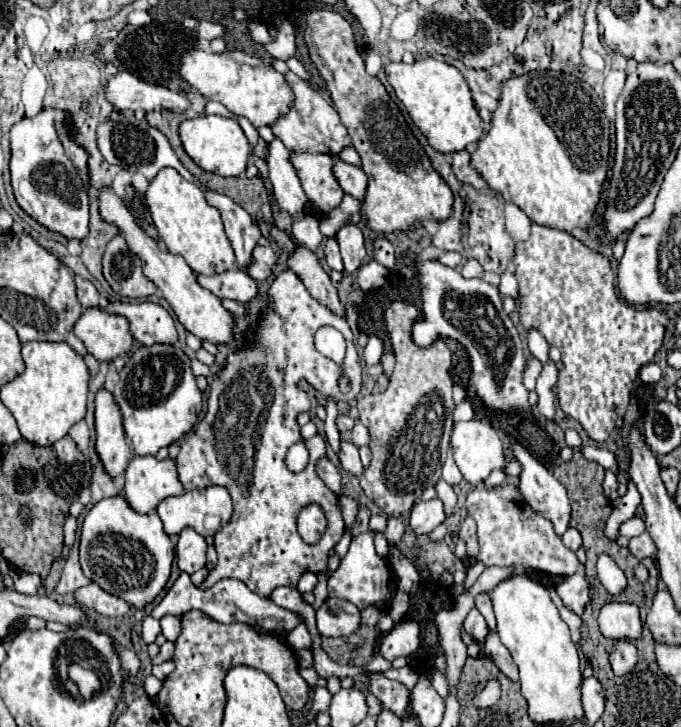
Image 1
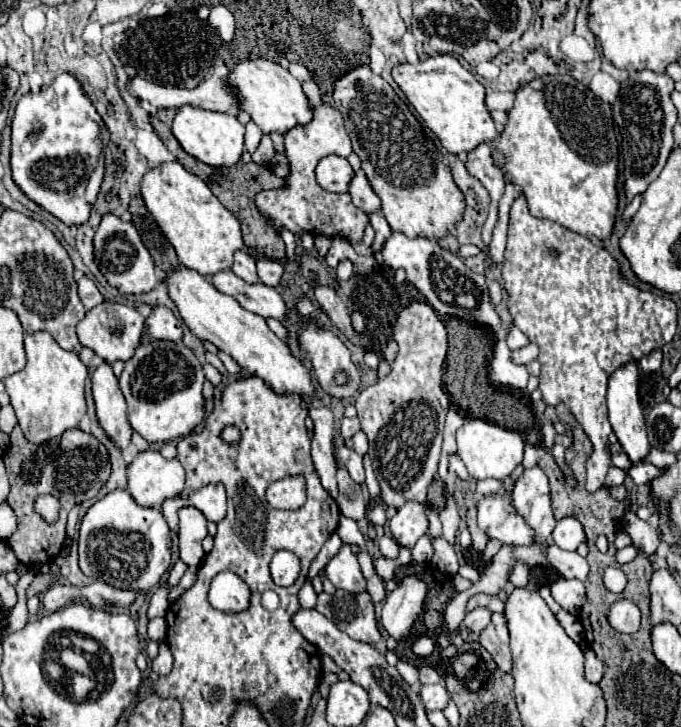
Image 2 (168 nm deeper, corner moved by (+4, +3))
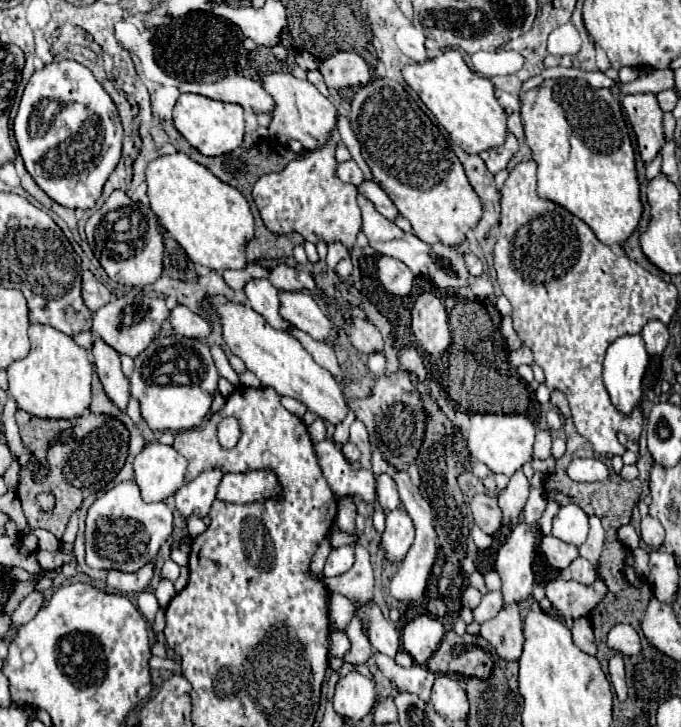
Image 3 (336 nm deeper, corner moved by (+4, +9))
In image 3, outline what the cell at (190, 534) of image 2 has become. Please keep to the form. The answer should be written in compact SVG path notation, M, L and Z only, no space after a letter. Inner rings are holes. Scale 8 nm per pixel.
M206 470L174 494L176 510L180 512L184 522L188 522L190 516L204 518L210 512L210 506L216 500L216 486L222 476L224 472L220 470Z

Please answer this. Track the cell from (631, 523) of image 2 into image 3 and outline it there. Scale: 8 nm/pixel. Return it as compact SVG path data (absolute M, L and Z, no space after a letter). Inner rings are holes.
M644 516L640 522L640 536L650 548L658 550L664 540L664 528L662 528L660 520L656 520L652 516Z

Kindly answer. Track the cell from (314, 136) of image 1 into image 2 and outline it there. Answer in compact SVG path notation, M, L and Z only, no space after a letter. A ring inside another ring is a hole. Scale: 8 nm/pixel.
M316 106L314 108L314 118L308 126L298 126L296 130L290 130L286 134L286 158L290 162L290 176L286 178L286 184L278 190L262 190L256 194L256 206L260 210L260 214L264 218L268 218L276 232L280 232L282 228L290 230L296 236L306 234L322 234L328 238L334 236L342 236L346 240L350 240L350 244L358 244L364 236L364 228L368 226L368 216L356 208L350 200L350 194L334 194L328 192L324 188L320 188L320 184L316 182L316 164L320 162L320 158L336 154L336 156L348 156L352 152L350 146L350 136L344 128L342 122L342 114L328 106Z

